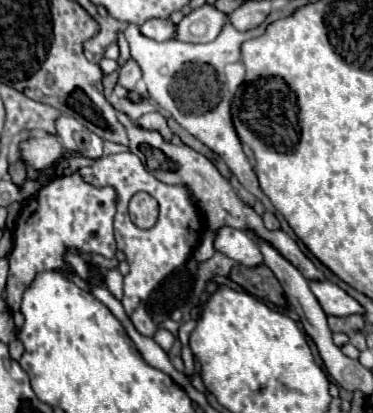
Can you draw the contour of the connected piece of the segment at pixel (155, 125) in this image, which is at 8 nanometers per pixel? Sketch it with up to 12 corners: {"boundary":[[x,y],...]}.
{"boundary":[[158,112],[144,114],[136,120],[144,130],[156,130],[170,142],[166,118]]}

